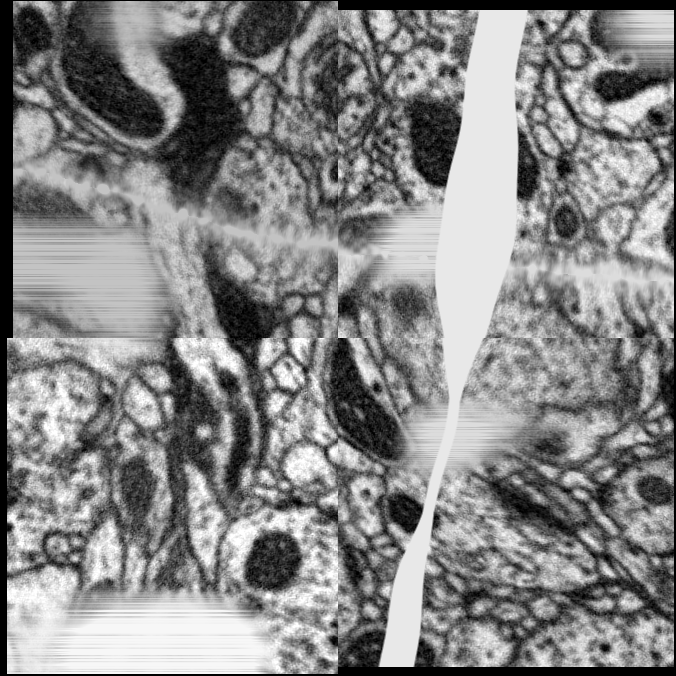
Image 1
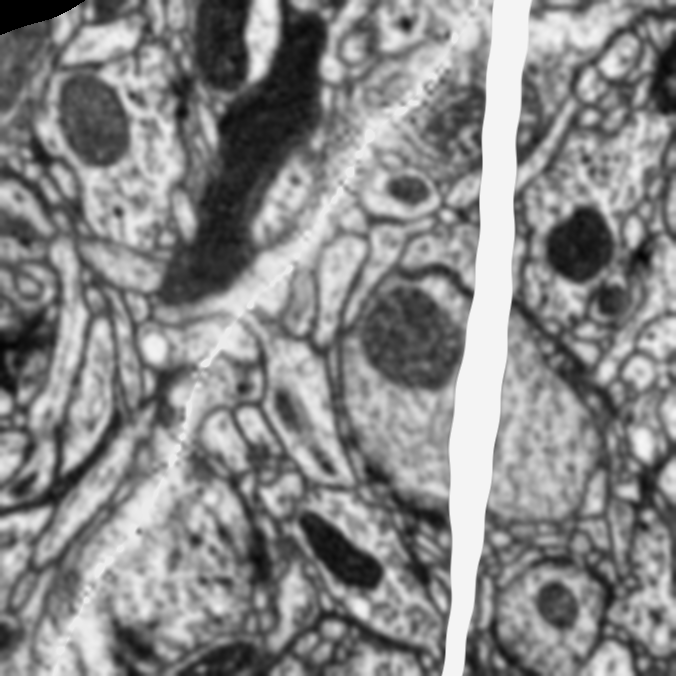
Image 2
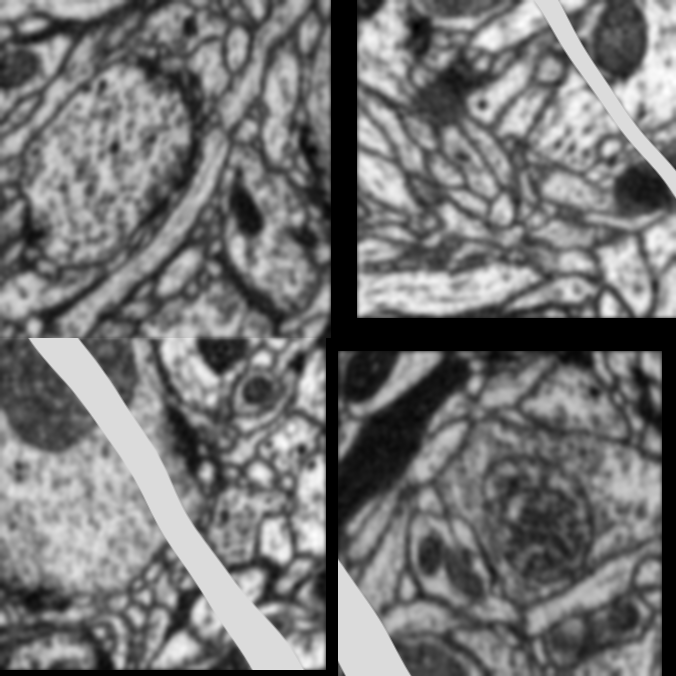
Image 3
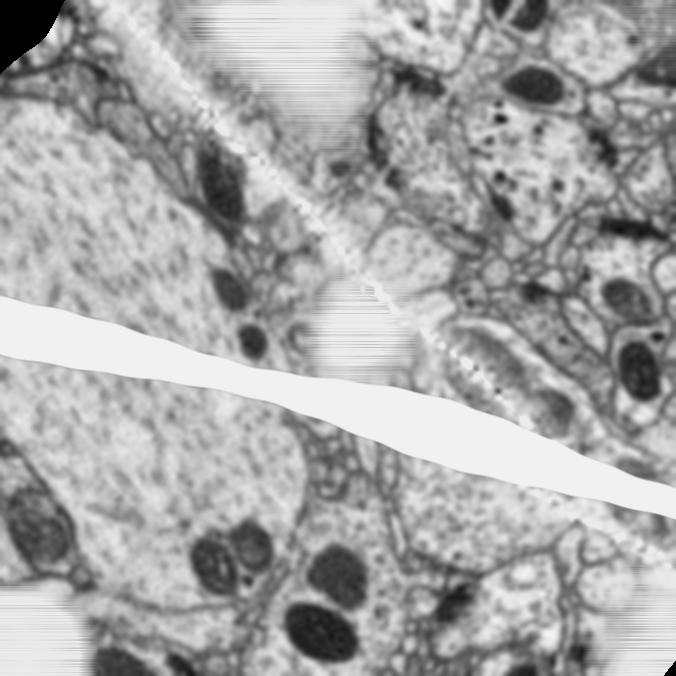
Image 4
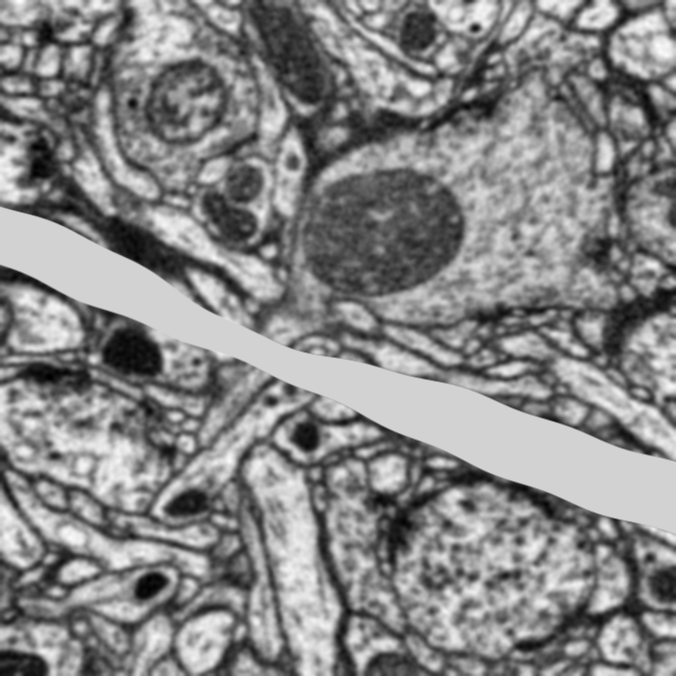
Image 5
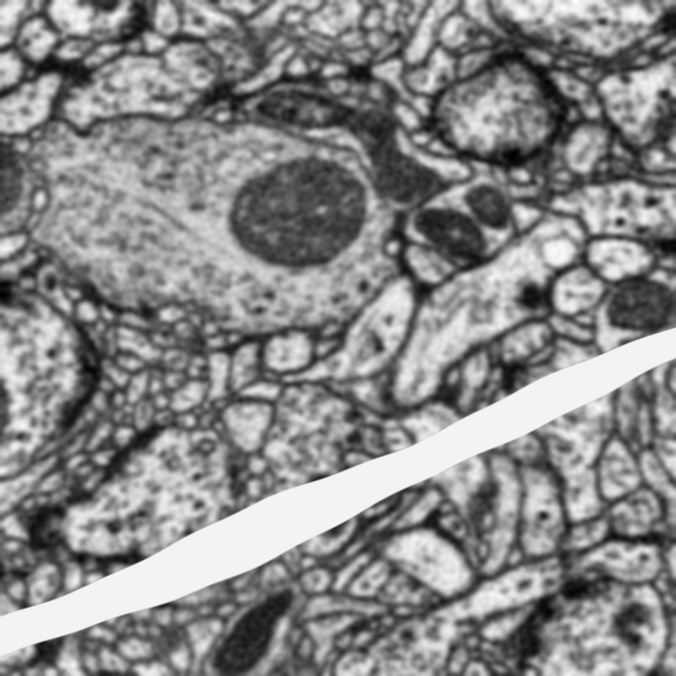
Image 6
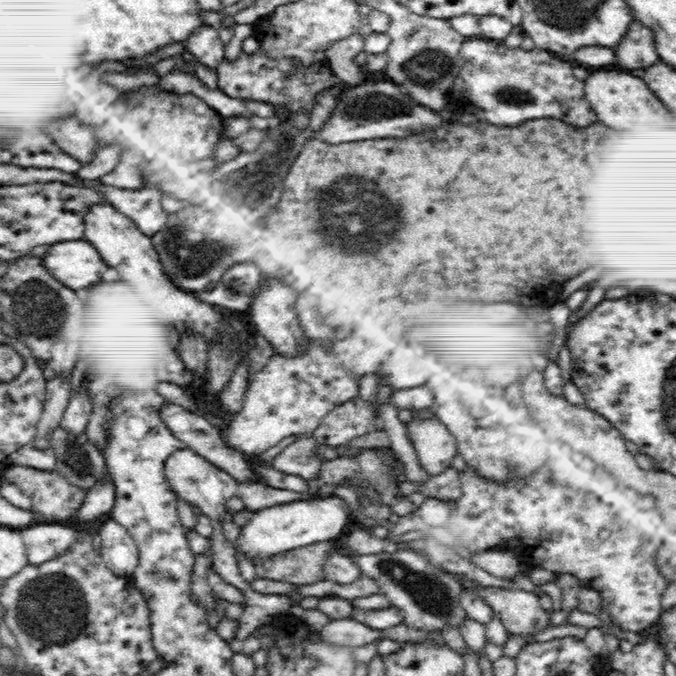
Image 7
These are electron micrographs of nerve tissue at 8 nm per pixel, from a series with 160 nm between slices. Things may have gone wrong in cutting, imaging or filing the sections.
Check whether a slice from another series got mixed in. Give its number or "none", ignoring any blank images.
4

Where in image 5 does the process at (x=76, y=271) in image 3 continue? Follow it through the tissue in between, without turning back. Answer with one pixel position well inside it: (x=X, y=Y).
(x=619, y=639)

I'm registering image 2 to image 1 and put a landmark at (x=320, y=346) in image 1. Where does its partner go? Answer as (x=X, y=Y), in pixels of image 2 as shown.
(x=280, y=332)

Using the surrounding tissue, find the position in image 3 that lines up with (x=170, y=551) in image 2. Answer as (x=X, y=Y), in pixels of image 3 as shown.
(x=104, y=156)

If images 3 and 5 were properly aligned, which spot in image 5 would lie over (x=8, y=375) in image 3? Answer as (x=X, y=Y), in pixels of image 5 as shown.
(x=377, y=281)

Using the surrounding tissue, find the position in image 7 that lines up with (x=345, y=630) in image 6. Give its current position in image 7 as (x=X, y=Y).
(x=347, y=612)

